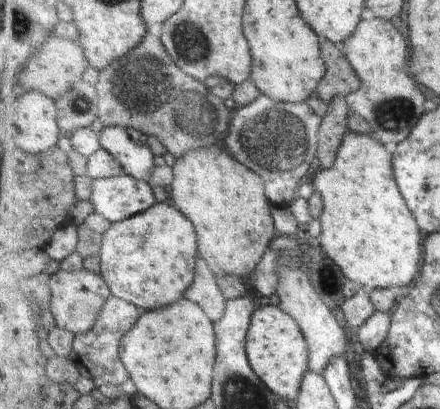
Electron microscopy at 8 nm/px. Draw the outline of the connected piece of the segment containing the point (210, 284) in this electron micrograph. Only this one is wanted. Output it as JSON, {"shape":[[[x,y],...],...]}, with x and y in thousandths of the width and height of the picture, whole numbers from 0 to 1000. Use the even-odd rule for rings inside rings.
{"shape":[[[450,636],[450,685],[441,689],[441,714],[432,704],[432,714],[423,714],[427,729],[445,733],[450,743],[459,743],[459,753],[468,753],[468,763],[477,763],[477,778],[486,787],[500,787],[514,773],[518,743],[509,729],[509,714],[495,699],[491,670],[482,665],[482,655],[473,650],[468,636]]]}

